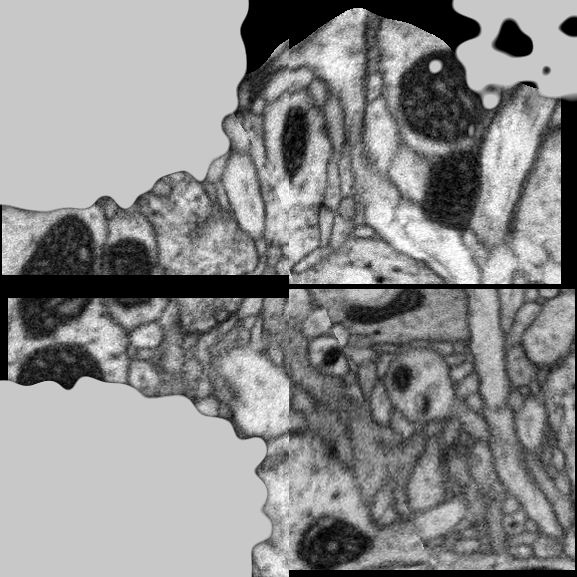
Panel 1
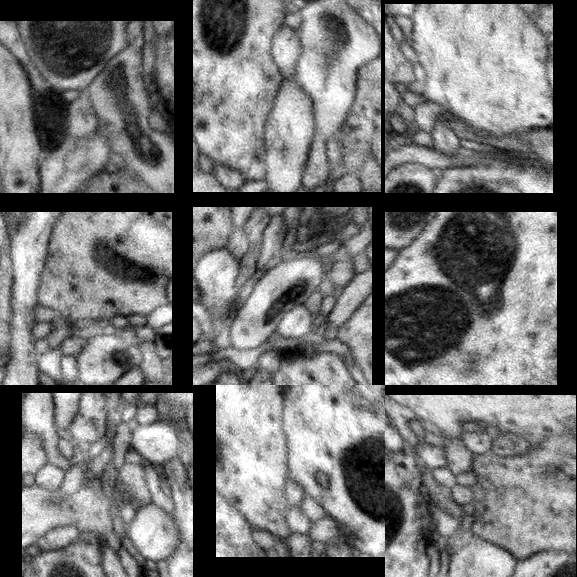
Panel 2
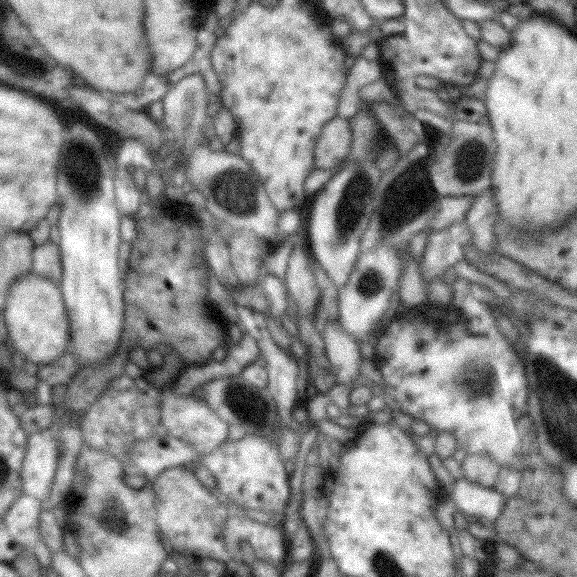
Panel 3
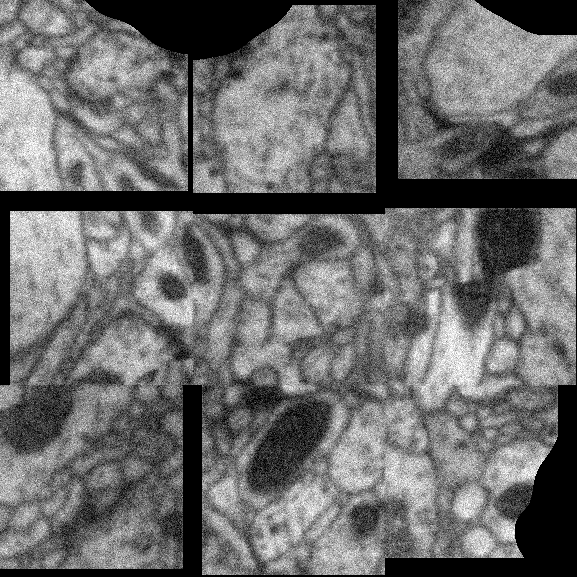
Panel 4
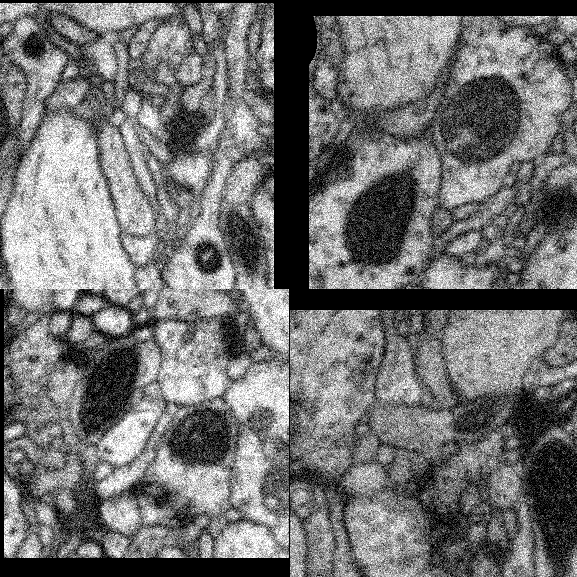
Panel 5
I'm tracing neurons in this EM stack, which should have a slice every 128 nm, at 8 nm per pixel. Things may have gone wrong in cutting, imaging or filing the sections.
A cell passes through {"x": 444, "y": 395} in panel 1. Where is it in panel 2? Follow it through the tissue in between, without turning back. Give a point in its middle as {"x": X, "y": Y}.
{"x": 103, "y": 361}

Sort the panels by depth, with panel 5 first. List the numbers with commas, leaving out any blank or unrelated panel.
5, 4, 3, 2, 1

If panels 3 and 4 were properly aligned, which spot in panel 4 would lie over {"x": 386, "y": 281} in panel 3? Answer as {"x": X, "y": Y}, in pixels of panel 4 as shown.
{"x": 167, "y": 294}

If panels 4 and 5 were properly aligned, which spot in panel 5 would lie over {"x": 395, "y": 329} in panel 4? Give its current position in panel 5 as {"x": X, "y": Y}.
{"x": 485, "y": 556}

